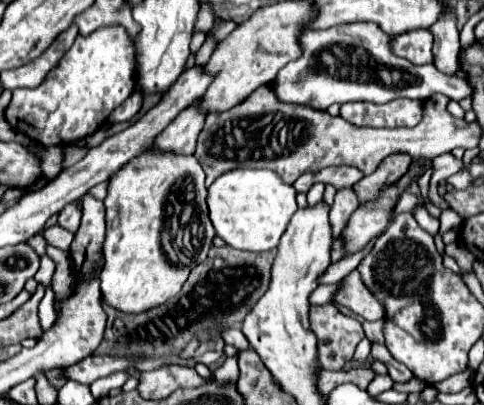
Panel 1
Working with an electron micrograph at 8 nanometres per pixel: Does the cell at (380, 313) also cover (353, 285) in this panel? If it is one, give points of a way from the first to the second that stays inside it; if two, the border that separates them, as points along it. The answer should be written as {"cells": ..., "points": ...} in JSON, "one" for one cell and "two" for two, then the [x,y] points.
{"cells":"one","points":[[362,303]]}

